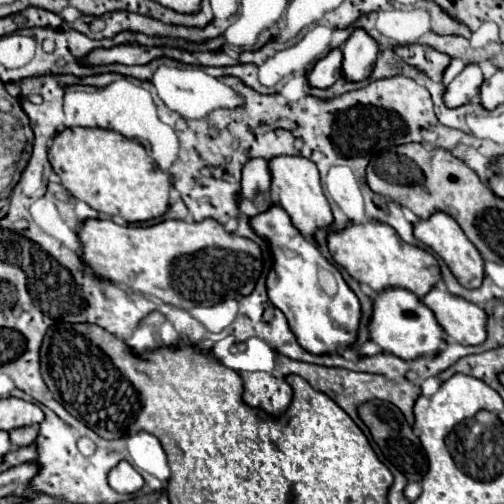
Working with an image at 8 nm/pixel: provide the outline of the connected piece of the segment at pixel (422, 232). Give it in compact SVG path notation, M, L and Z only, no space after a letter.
M436 212L428 220L420 220L418 224L414 224L414 236L422 244L432 248L448 264L448 268L464 288L480 288L484 280L484 258L480 256L478 248L466 238L466 234L462 232L462 228L454 218L450 218L444 212Z

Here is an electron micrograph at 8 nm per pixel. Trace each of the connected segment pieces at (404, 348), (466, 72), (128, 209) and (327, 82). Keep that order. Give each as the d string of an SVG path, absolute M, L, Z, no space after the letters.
M386 288L374 302L370 338L386 352L402 360L434 358L444 348L444 328L438 324L434 312L420 302L420 298L404 288Z
M468 64L444 90L444 104L458 108L462 104L476 104L480 96L480 82L484 82L482 70L476 64Z
M62 130L50 150L50 164L60 176L62 186L90 208L108 216L120 216L126 222L148 222L168 210L168 192L172 176L158 170L142 144L116 134L114 130Z
M340 48L330 50L330 54L324 56L322 60L318 60L316 66L312 68L312 72L308 74L308 84L312 88L330 88L342 76L340 62L342 62Z

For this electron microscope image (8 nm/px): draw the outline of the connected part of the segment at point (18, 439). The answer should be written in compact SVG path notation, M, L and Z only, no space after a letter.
M24 426L24 428L16 428L10 432L10 442L12 446L16 448L22 448L22 446L30 446L38 436L38 428L36 426Z

